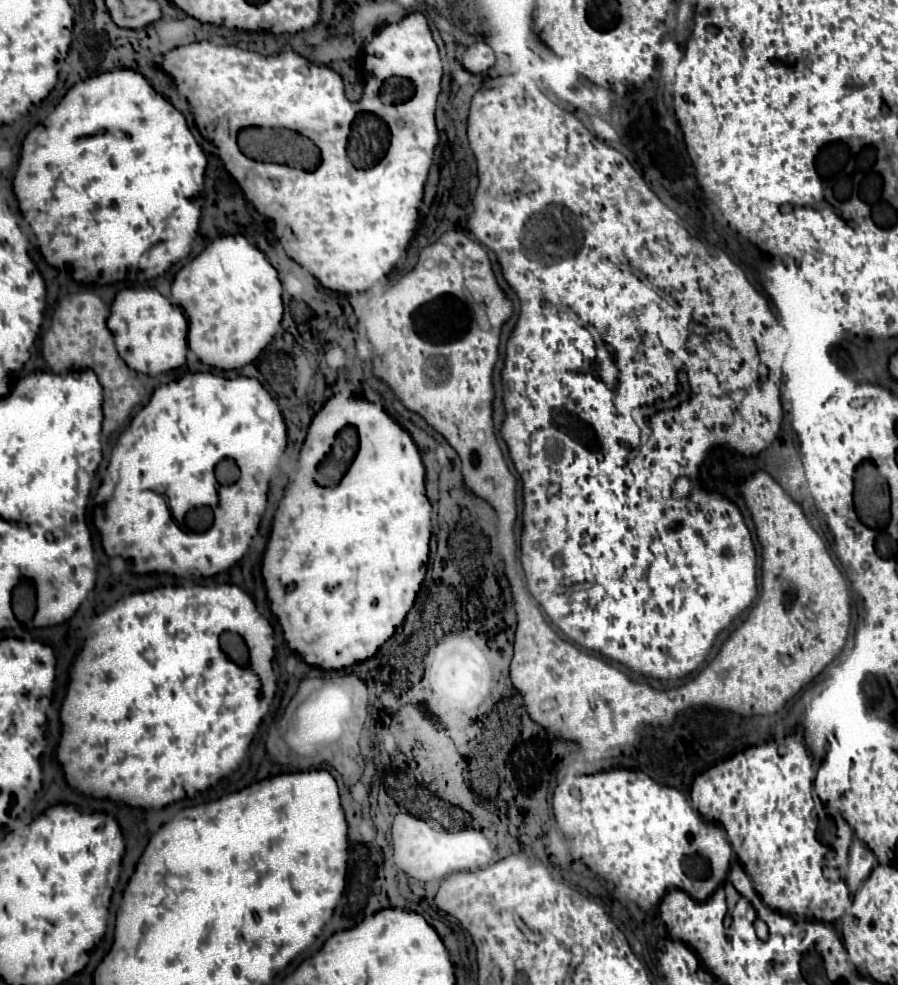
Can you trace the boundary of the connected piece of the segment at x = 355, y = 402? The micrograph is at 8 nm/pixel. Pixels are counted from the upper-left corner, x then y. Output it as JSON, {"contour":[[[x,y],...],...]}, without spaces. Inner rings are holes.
{"contour":[[[335,394],[311,422],[299,458],[299,482],[293,486],[275,512],[273,532],[263,558],[261,572],[267,596],[289,648],[301,652],[307,664],[341,670],[371,658],[395,634],[421,588],[431,540],[431,500],[425,494],[425,466],[415,440],[391,414],[363,396],[345,400]],[[347,425],[355,426],[359,434],[357,454],[337,486],[321,486],[315,480],[315,470],[323,458],[313,462],[309,450],[331,450],[335,434]]]}

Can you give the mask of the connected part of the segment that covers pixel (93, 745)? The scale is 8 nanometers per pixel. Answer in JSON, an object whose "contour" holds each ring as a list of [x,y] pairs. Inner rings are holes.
{"contour":[[[235,584],[160,586],[149,592],[137,592],[137,594],[129,594],[121,598],[105,614],[93,620],[89,638],[85,640],[85,646],[71,670],[69,690],[61,706],[63,734],[61,734],[61,742],[57,748],[57,760],[63,764],[67,782],[79,792],[91,794],[95,798],[121,800],[129,806],[139,806],[139,808],[163,808],[181,798],[195,796],[197,792],[207,790],[219,778],[227,776],[239,766],[261,720],[272,708],[275,688],[277,688],[277,672],[273,666],[273,656],[275,656],[275,638],[273,638],[273,628],[269,620],[257,612],[253,596]],[[226,631],[238,633],[248,643],[250,647],[249,666],[237,666],[219,648],[219,636]]]}

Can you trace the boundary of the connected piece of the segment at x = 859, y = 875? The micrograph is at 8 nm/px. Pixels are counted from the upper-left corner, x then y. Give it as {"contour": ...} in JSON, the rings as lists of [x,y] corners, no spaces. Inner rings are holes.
{"contour":[[[859,846],[859,848],[851,848],[849,854],[849,868],[847,868],[847,884],[849,886],[859,886],[871,872],[875,862],[875,856],[871,854],[869,848]]]}

